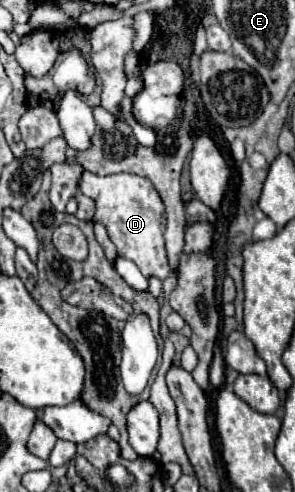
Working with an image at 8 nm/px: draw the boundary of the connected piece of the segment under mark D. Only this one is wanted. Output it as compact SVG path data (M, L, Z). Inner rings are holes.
M86 170L80 180L80 192L96 202L96 214L92 220L106 226L108 236L118 250L118 256L132 260L146 278L156 276L160 280L166 280L166 276L170 274L164 250L166 214L164 202L160 200L160 194L158 190L154 190L152 182L126 172L98 176Z

